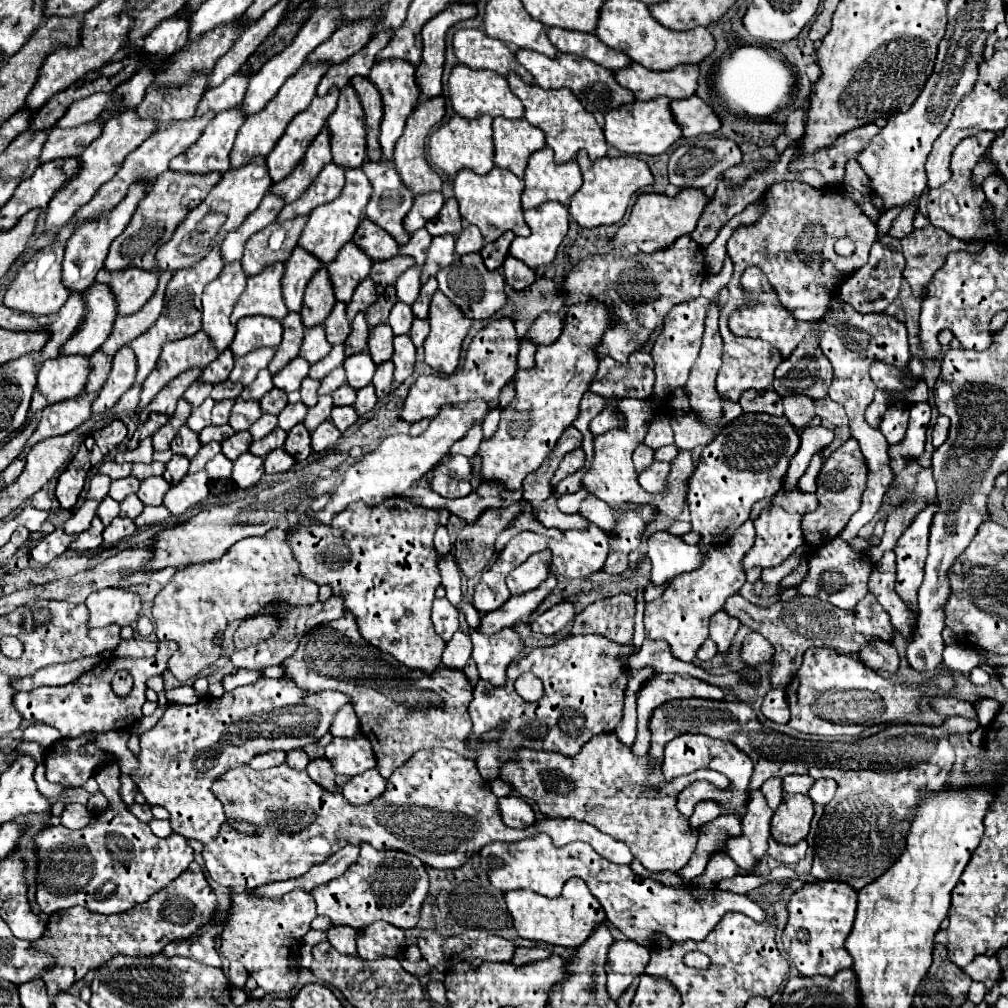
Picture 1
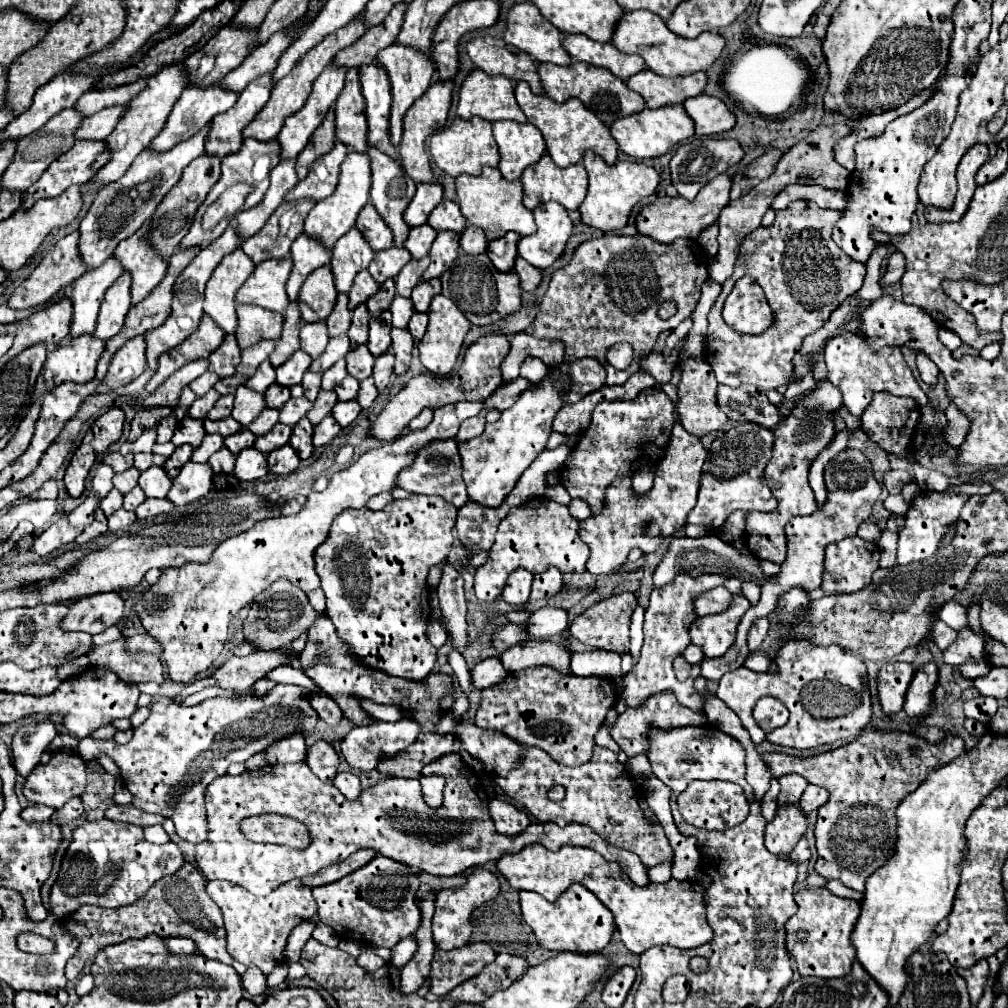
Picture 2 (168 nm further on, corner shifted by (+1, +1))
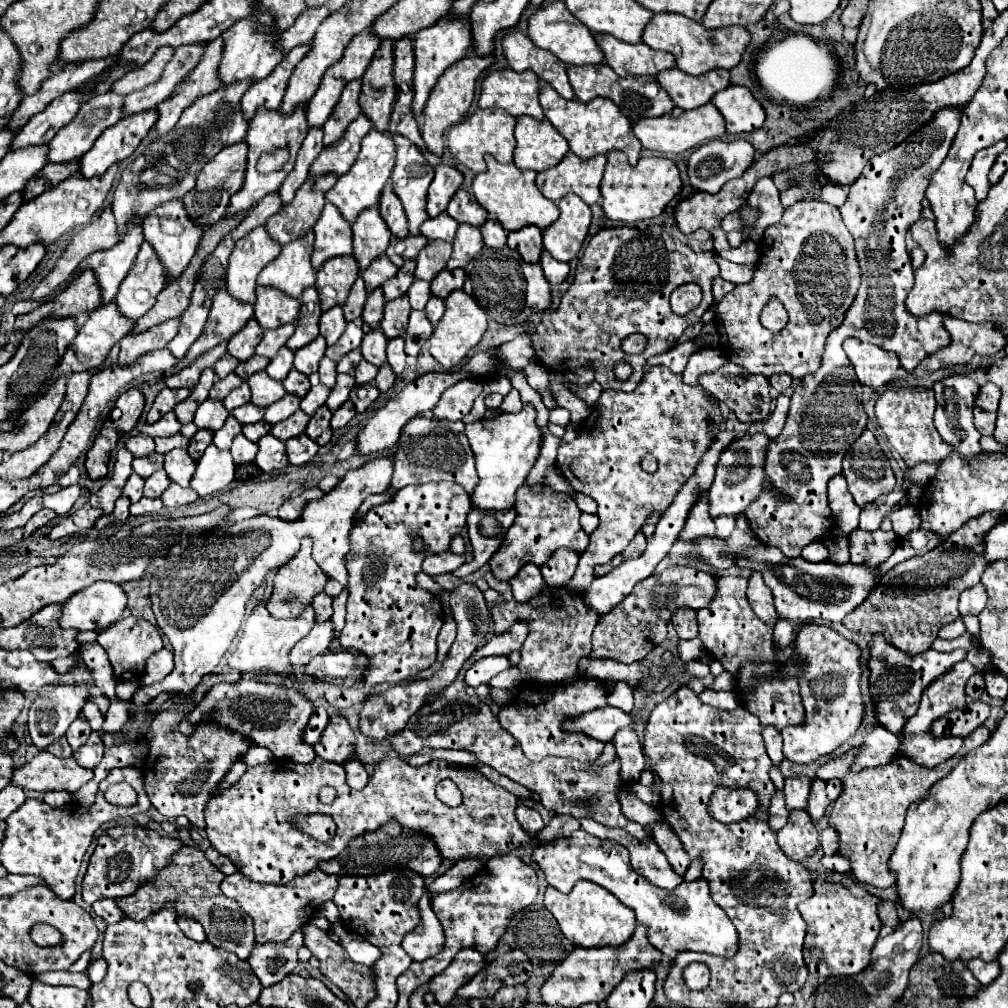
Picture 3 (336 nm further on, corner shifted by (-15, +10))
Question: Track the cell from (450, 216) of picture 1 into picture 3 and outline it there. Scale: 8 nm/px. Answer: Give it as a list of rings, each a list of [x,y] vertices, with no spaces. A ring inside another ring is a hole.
[[[462,188],[452,196],[446,212],[454,220],[466,222],[466,224],[472,224],[472,226],[482,226],[484,220],[488,218],[488,212],[476,202],[476,198],[470,192],[462,190]]]

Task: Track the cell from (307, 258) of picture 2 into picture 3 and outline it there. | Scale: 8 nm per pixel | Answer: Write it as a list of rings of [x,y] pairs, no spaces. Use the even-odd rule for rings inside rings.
[[[326,202],[316,226],[316,242],[312,252],[312,266],[318,270],[328,258],[352,254],[352,228],[338,208]]]

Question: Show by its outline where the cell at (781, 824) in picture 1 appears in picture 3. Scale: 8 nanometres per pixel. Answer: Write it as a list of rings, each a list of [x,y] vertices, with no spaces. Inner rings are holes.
[[[806,810],[790,812],[788,824],[778,832],[776,840],[780,850],[788,854],[788,858],[794,862],[802,862],[818,848],[818,832]]]

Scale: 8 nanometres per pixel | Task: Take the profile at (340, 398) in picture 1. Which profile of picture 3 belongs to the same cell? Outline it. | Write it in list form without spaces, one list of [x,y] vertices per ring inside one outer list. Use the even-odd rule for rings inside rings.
[[[362,360],[358,366],[356,366],[356,372],[354,372],[354,378],[356,378],[356,384],[368,384],[368,382],[374,382],[378,374],[378,368],[366,360]]]

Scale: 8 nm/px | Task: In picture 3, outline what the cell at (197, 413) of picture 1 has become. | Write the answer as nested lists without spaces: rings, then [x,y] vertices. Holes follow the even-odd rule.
[[[234,372],[228,374],[226,378],[218,378],[210,390],[210,398],[212,400],[224,400],[228,396],[230,390],[234,390],[236,386],[240,386],[244,380],[240,376],[236,376]]]

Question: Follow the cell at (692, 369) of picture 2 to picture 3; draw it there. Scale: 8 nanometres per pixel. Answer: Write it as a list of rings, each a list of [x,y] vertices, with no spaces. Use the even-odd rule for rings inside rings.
[[[720,348],[702,350],[698,354],[692,354],[682,378],[684,378],[684,382],[698,386],[698,376],[700,374],[710,372],[714,368],[720,368],[720,364],[724,364],[724,362],[726,362],[726,356],[724,356],[724,352],[720,352]]]

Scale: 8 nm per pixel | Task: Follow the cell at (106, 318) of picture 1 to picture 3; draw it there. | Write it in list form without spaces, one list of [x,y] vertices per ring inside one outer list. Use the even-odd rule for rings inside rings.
[[[142,242],[134,266],[122,280],[116,296],[120,312],[130,320],[138,320],[154,306],[156,296],[168,282],[170,278],[166,280],[166,268],[160,264],[160,258],[148,242]]]

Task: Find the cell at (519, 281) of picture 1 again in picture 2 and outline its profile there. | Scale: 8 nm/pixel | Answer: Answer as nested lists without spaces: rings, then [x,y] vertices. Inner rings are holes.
[[[516,257],[514,273],[520,277],[520,287],[524,291],[534,291],[542,279],[542,271],[536,269],[534,265],[530,265],[528,261],[524,261],[522,257]]]

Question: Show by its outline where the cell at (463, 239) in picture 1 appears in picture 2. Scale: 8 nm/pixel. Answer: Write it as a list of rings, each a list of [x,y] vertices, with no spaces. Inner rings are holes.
[[[468,225],[462,233],[460,233],[460,247],[466,251],[466,253],[472,253],[472,255],[478,255],[478,253],[484,253],[486,251],[486,235],[482,229],[478,229],[476,225]]]

